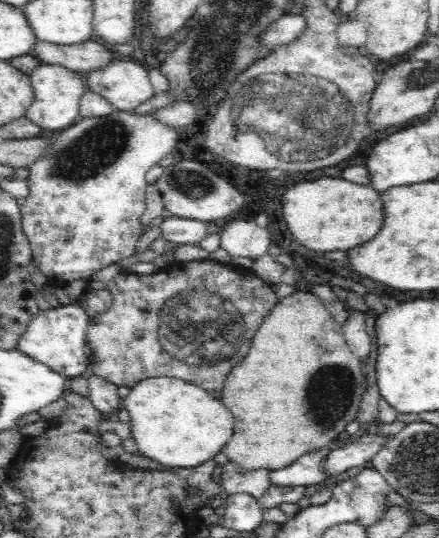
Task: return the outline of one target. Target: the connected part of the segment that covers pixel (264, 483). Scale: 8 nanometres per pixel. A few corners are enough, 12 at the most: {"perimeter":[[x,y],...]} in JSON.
{"perimeter":[[223,465],[221,490],[260,498],[271,487],[267,469]]}

